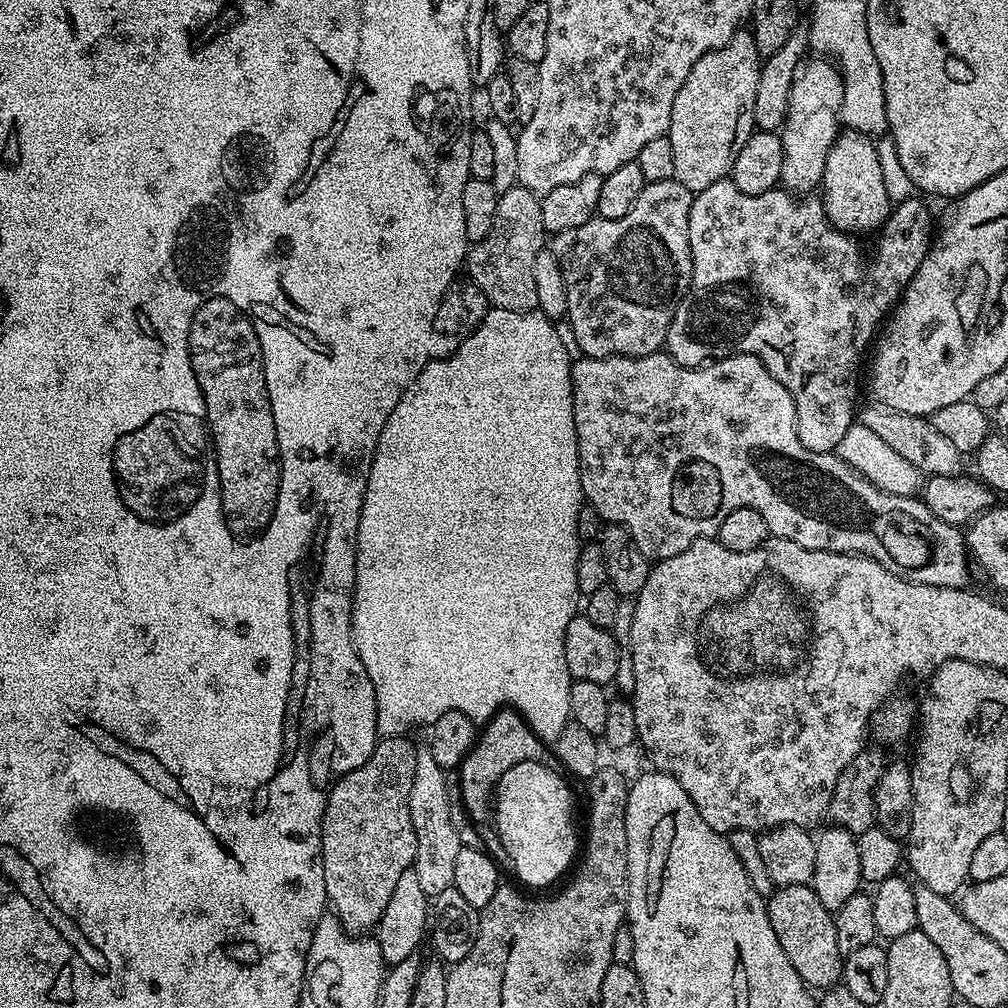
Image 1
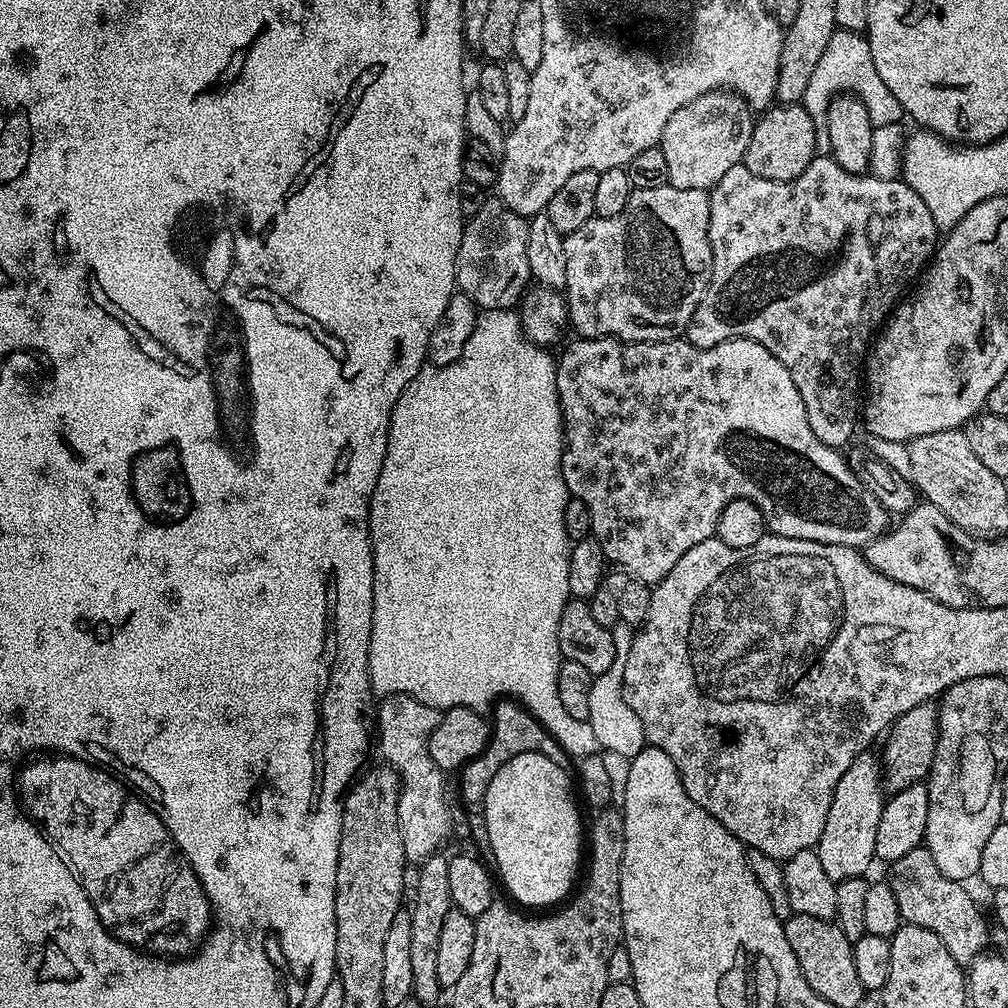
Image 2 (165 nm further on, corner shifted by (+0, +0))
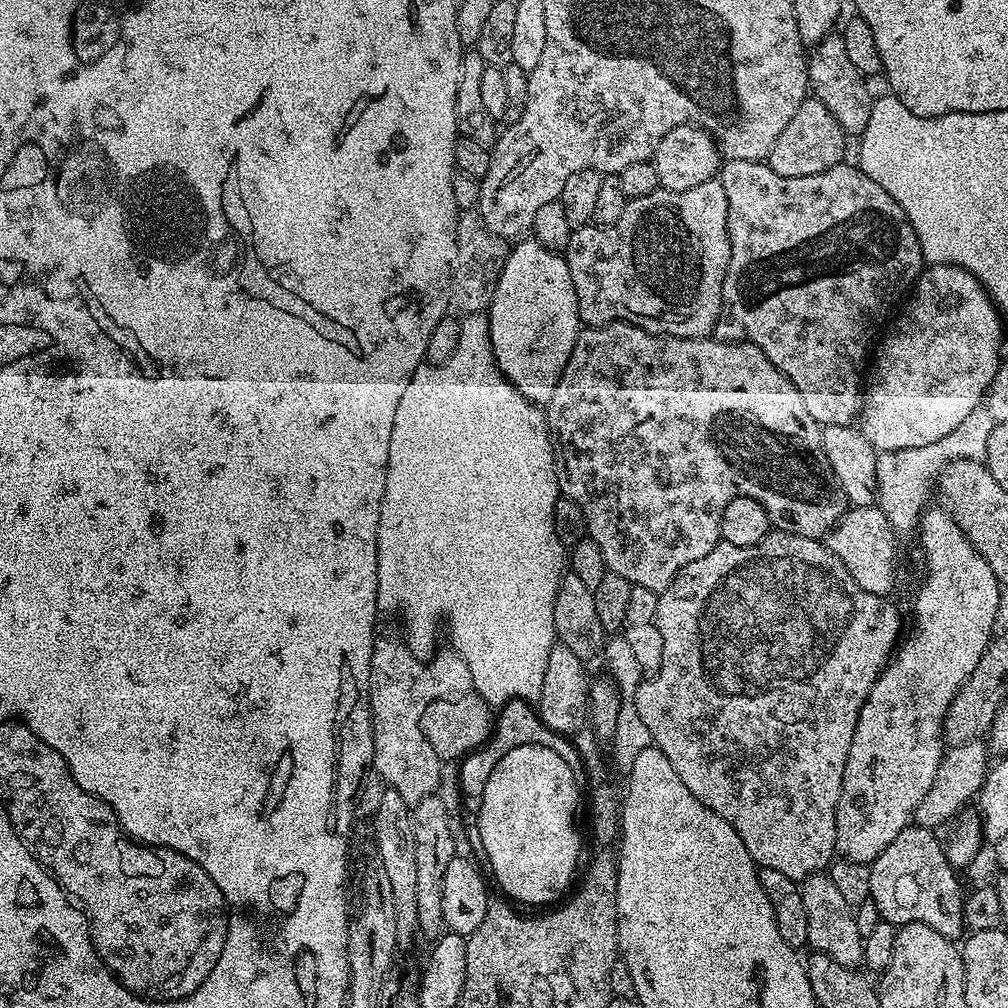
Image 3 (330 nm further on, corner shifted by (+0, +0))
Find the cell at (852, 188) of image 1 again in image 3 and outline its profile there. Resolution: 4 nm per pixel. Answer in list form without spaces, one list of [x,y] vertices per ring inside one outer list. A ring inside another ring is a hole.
[[[833,34],[822,38],[822,42],[818,42],[811,49],[808,56],[808,82],[815,99],[821,100],[826,110],[830,110],[844,133],[859,134],[866,130],[874,96],[873,93],[868,93],[869,81],[860,76],[858,70],[854,70],[846,54],[843,35]]]

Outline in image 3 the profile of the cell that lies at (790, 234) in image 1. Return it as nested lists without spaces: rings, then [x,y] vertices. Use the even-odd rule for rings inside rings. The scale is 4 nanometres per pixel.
[[[725,159],[718,173],[722,190],[726,190],[730,266],[726,270],[726,282],[722,286],[722,310],[714,329],[715,339],[753,344],[763,350],[766,358],[770,358],[770,362],[778,366],[781,374],[794,382],[798,394],[802,394],[802,402],[806,402],[806,410],[810,410],[810,418],[814,418],[821,426],[852,424],[859,417],[862,381],[866,376],[866,361],[870,356],[868,343],[872,340],[872,331],[888,311],[893,311],[892,303],[915,285],[926,267],[920,243],[914,234],[914,226],[910,226],[902,206],[898,206],[898,202],[894,202],[894,198],[890,198],[890,194],[886,194],[886,190],[882,190],[882,186],[878,186],[874,178],[867,176],[855,163],[848,163],[838,163],[830,170],[822,170],[822,174],[806,174],[806,178],[782,178],[782,174],[774,174],[774,170],[766,162]]]

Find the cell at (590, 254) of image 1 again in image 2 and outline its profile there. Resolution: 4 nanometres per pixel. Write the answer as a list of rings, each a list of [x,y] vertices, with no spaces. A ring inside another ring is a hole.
[[[666,183],[657,188],[633,188],[630,202],[626,202],[622,214],[614,214],[614,218],[602,218],[595,215],[590,222],[578,226],[564,237],[566,250],[566,293],[568,302],[568,323],[580,338],[593,336],[610,336],[625,342],[647,342],[649,340],[675,340],[683,337],[688,330],[688,323],[702,298],[706,294],[708,284],[712,280],[712,247],[710,246],[710,202],[705,190],[682,190]]]

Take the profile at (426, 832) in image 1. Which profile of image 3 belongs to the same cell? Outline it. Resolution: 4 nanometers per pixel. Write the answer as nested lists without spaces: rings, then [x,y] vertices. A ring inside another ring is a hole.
[[[380,638],[372,645],[372,665],[368,679],[368,705],[372,711],[372,737],[374,738],[372,764],[374,772],[376,768],[377,774],[385,780],[383,783],[387,787],[398,790],[398,794],[402,794],[402,798],[409,806],[422,802],[422,798],[433,795],[440,787],[442,761],[438,758],[438,754],[434,754],[434,746],[430,746],[430,742],[426,742],[422,734],[420,725],[422,713],[426,710],[426,706],[430,706],[430,702],[451,700],[458,696],[469,695],[473,691],[470,666],[456,651],[447,651],[437,651],[435,655],[428,658],[433,658],[433,660],[428,660],[423,664],[420,661],[423,659],[413,652],[403,639],[383,640]]]

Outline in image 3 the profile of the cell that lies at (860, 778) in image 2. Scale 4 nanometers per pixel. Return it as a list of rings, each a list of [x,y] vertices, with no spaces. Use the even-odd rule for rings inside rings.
[[[940,506],[929,507],[918,521],[919,536],[920,548],[924,551],[924,581],[916,592],[916,617],[912,620],[912,629],[909,632],[907,629],[858,714],[858,726],[854,726],[854,742],[850,742],[836,811],[837,853],[845,860],[869,866],[904,828],[913,823],[918,802],[922,802],[926,790],[934,786],[940,759],[946,751],[942,739],[944,715],[992,643],[992,627],[1000,608],[1002,587],[998,578],[987,565],[986,558],[956,525],[951,513]]]

